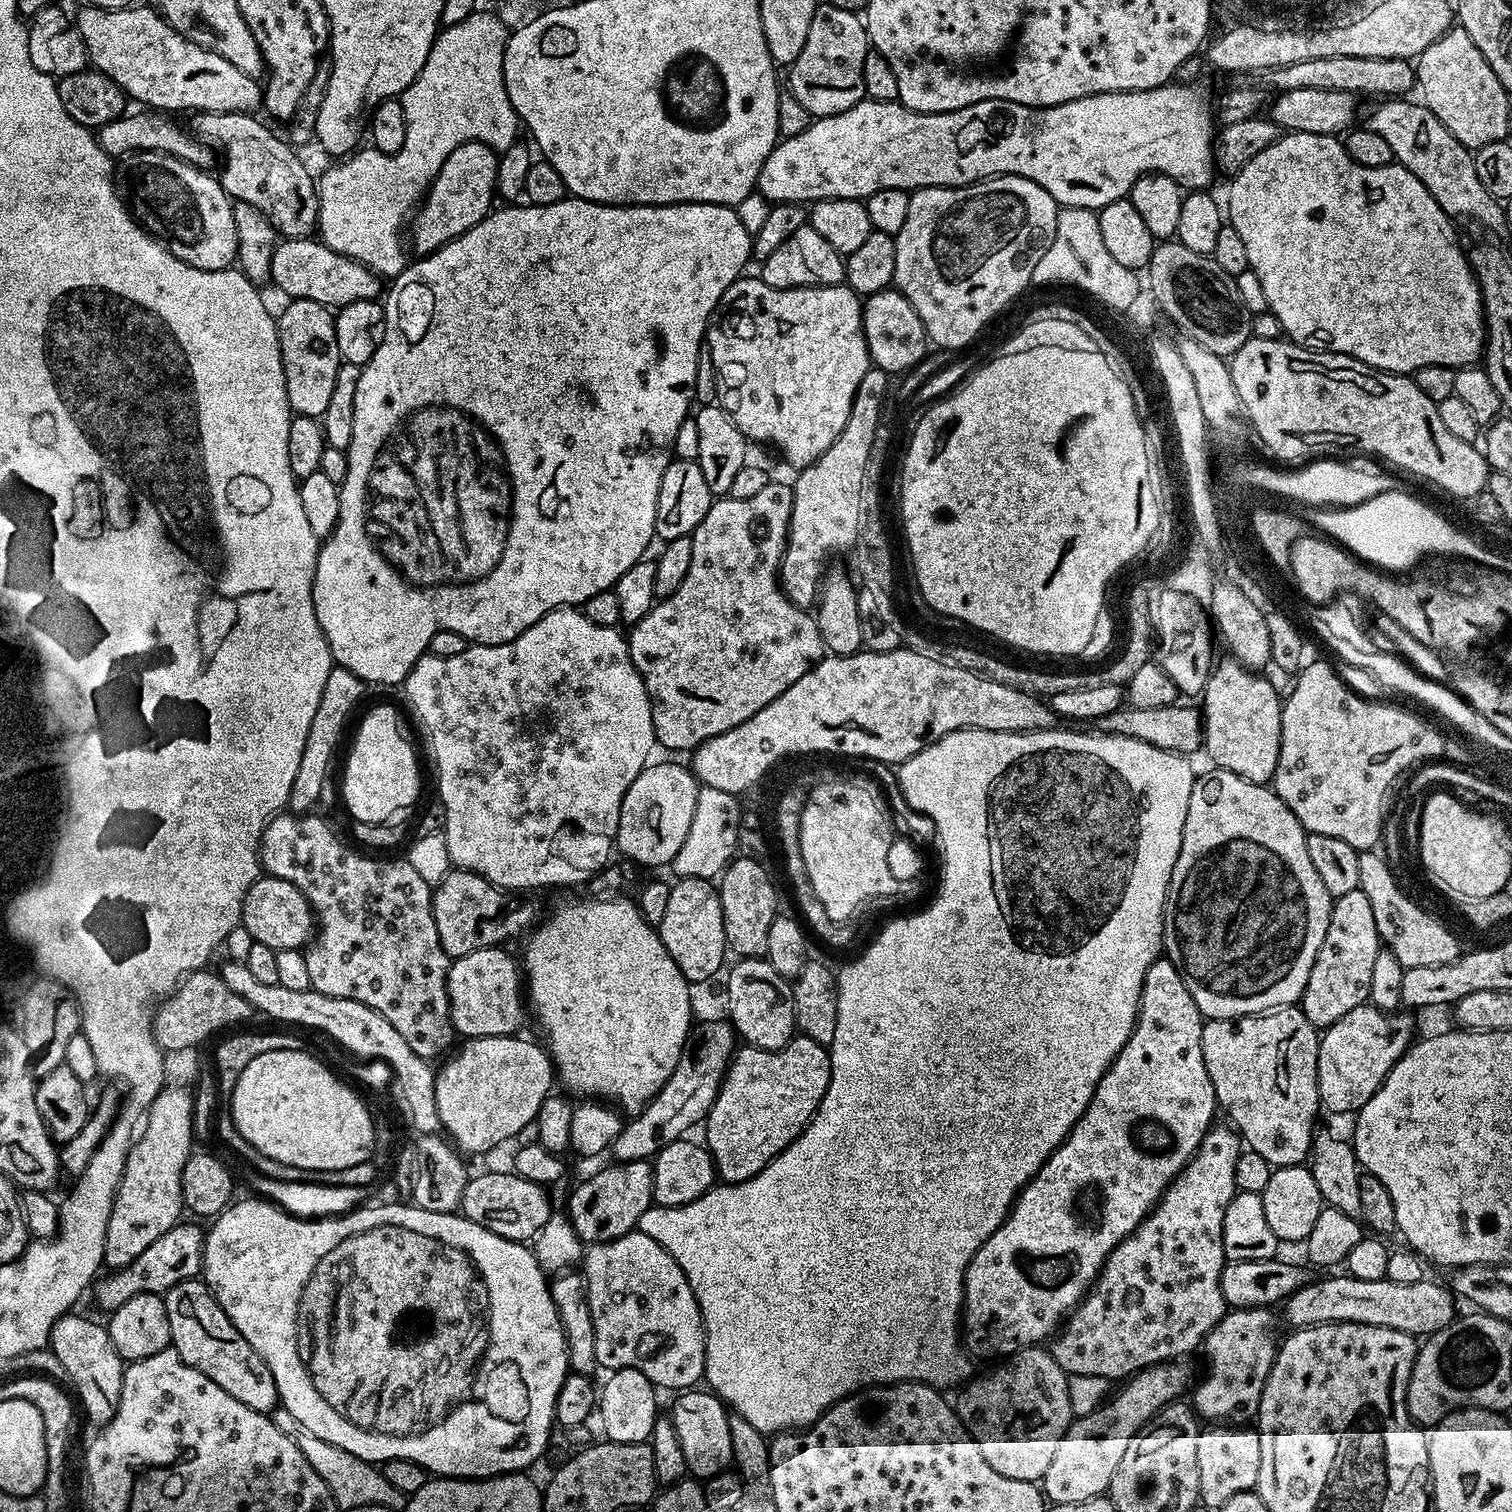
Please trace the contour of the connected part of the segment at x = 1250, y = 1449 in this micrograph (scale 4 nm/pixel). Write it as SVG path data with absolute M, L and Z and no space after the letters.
M1226 1426L1230 1428L1207 1428L1198 1438L1198 1486L1199 1503L1212 1510L1218 1510L1234 1494L1242 1494L1255 1489L1258 1469L1262 1466L1262 1446L1260 1434L1255 1427Z

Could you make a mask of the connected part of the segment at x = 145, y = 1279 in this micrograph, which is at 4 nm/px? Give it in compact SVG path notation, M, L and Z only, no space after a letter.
M181 1222L175 1224L154 1246L142 1250L134 1262L130 1262L125 1268L117 1268L109 1271L109 1276L101 1275L95 1281L96 1304L105 1308L105 1313L112 1313L122 1302L130 1302L138 1294L163 1294L169 1292L178 1282L183 1280L195 1280L201 1275L204 1267L204 1238L206 1232L196 1224Z

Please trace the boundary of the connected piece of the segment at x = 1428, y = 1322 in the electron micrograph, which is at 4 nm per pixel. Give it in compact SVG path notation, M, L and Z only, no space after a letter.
M1347 1274L1341 1276L1328 1276L1325 1280L1313 1279L1289 1296L1282 1305L1284 1316L1288 1319L1288 1328L1312 1328L1316 1324L1369 1324L1379 1328L1398 1330L1402 1334L1413 1338L1427 1338L1433 1336L1438 1330L1450 1326L1454 1319L1452 1301L1454 1296L1444 1284L1423 1278L1418 1282L1399 1283L1387 1279L1378 1282L1362 1282L1362 1278L1354 1278Z

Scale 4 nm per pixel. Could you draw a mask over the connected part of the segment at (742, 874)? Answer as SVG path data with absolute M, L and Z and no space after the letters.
M740 856L724 869L718 880L722 922L724 923L724 943L732 948L740 958L767 957L766 942L770 938L770 922L778 914L776 908L776 888L768 877L767 867L750 858Z

